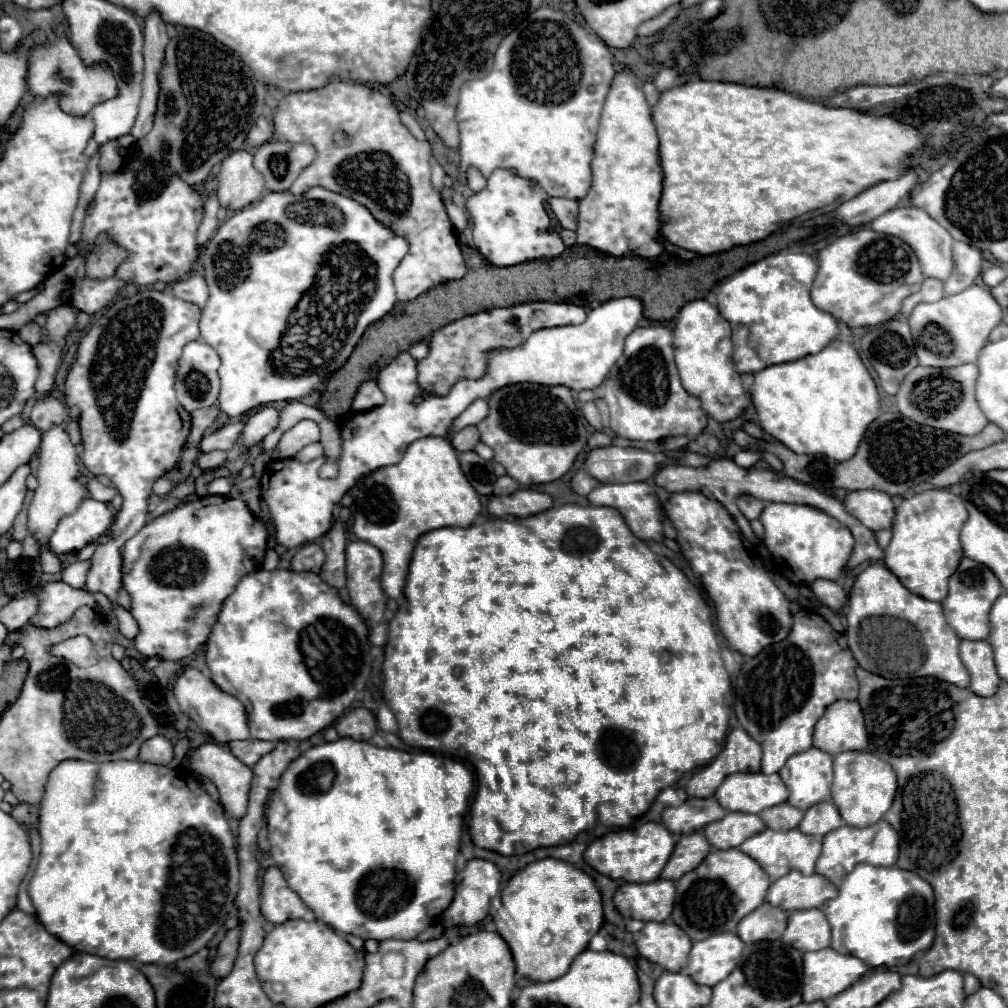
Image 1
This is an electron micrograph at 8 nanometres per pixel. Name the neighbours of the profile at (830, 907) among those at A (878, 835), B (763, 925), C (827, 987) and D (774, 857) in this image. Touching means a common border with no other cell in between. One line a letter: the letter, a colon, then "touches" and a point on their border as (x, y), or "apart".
A: touches (865, 863)
B: apart
C: touches (850, 954)
D: apart

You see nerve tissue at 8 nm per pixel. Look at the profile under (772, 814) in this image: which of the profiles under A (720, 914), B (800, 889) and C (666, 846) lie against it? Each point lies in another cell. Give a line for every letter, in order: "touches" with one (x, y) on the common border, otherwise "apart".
A: apart
B: apart
C: apart

